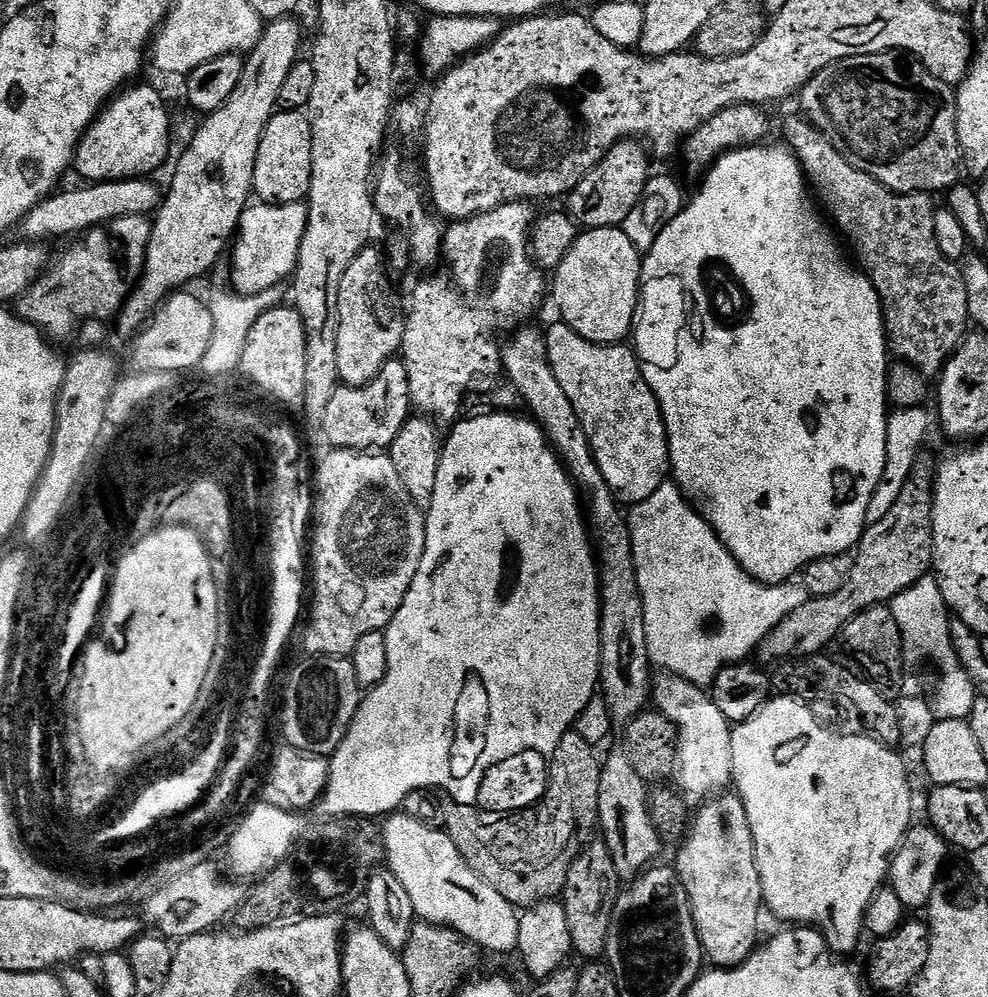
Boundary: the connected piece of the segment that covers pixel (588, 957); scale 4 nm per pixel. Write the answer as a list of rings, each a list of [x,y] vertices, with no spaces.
[[[596,838],[585,843],[569,868],[562,893],[566,926],[570,926],[572,950],[577,957],[585,956],[585,961],[596,962],[607,953],[610,918],[621,887],[622,881],[614,866],[614,858],[610,858],[610,850],[603,839]]]

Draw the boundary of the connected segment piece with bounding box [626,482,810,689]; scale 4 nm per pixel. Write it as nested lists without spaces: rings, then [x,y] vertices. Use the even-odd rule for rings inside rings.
[[[666,482],[646,498],[646,502],[638,502],[631,505],[630,511],[626,516],[628,529],[632,535],[632,549],[634,550],[634,570],[638,574],[638,590],[642,594],[642,610],[644,611],[644,621],[646,622],[646,646],[648,647],[649,661],[654,662],[657,669],[663,670],[669,676],[677,676],[686,682],[696,684],[699,688],[707,689],[714,681],[716,676],[728,663],[730,656],[723,652],[723,648],[752,648],[759,649],[761,642],[768,637],[770,630],[778,626],[784,618],[794,614],[798,606],[802,606],[810,599],[808,591],[804,589],[803,583],[785,582],[783,584],[763,584],[758,582],[730,554],[730,550],[718,538],[716,531],[705,522],[704,517],[689,504],[684,493],[680,491],[675,482]]]

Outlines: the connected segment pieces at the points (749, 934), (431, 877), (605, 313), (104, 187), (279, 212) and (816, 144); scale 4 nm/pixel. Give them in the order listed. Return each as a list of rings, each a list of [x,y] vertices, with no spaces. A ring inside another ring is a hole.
[[[735,791],[713,795],[701,804],[691,817],[687,836],[678,844],[680,853],[674,867],[690,898],[705,961],[716,970],[737,968],[758,947],[756,935],[764,908],[754,834],[750,834],[750,818],[746,818],[744,804]]]
[[[403,814],[389,815],[382,824],[387,871],[402,882],[421,921],[452,928],[485,953],[515,953],[520,925],[517,909],[467,865],[445,829],[436,827]]]
[[[623,227],[590,228],[577,235],[574,246],[566,258],[554,269],[556,281],[551,281],[550,292],[556,295],[556,308],[560,311],[559,319],[569,324],[575,332],[582,334],[595,344],[619,344],[629,339],[638,315],[640,289],[642,287],[642,254],[626,238]]]
[[[132,177],[126,180],[113,180],[106,183],[89,183],[74,190],[53,193],[31,209],[21,221],[25,239],[44,240],[46,236],[69,236],[82,234],[90,228],[107,225],[118,217],[145,216],[159,208],[163,193],[151,179]],[[76,232],[76,233],[74,233]]]
[[[290,202],[289,204],[249,203],[248,207],[244,209],[240,226],[236,229],[234,243],[230,248],[230,256],[232,252],[231,287],[241,296],[262,294],[262,290],[281,287],[296,271],[298,250],[302,250],[302,238],[306,234],[307,221],[308,206],[304,202]]]
[[[795,115],[784,124],[787,147],[804,169],[815,199],[822,208],[824,203],[823,211],[830,220],[832,215],[831,223],[846,244],[848,239],[847,247],[850,252],[852,247],[855,263],[878,294],[884,309],[889,353],[917,368],[923,376],[939,377],[944,363],[968,335],[970,321],[961,265],[946,258],[938,247],[938,238],[934,238],[937,201],[932,201],[935,199],[926,192],[890,191],[854,167],[851,159],[811,120]]]

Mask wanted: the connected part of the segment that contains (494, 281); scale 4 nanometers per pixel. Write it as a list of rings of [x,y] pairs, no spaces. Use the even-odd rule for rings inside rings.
[[[517,202],[514,204],[503,204],[489,212],[483,212],[477,216],[471,216],[469,220],[457,220],[449,223],[443,229],[442,239],[440,242],[440,254],[442,264],[448,269],[441,276],[432,276],[429,280],[424,280],[412,292],[412,309],[406,312],[404,321],[404,347],[402,349],[402,359],[406,366],[406,378],[410,378],[410,398],[412,399],[412,407],[417,413],[423,414],[425,417],[431,418],[437,425],[451,426],[457,423],[458,417],[461,415],[460,403],[464,400],[464,391],[472,384],[475,376],[492,376],[495,372],[499,373],[502,368],[502,348],[496,344],[496,335],[499,332],[503,334],[511,333],[513,330],[527,325],[528,320],[540,308],[540,303],[544,300],[544,292],[546,296],[546,280],[544,284],[545,273],[541,271],[535,260],[530,255],[530,229],[534,223],[534,215],[532,216],[533,205],[528,202]]]

